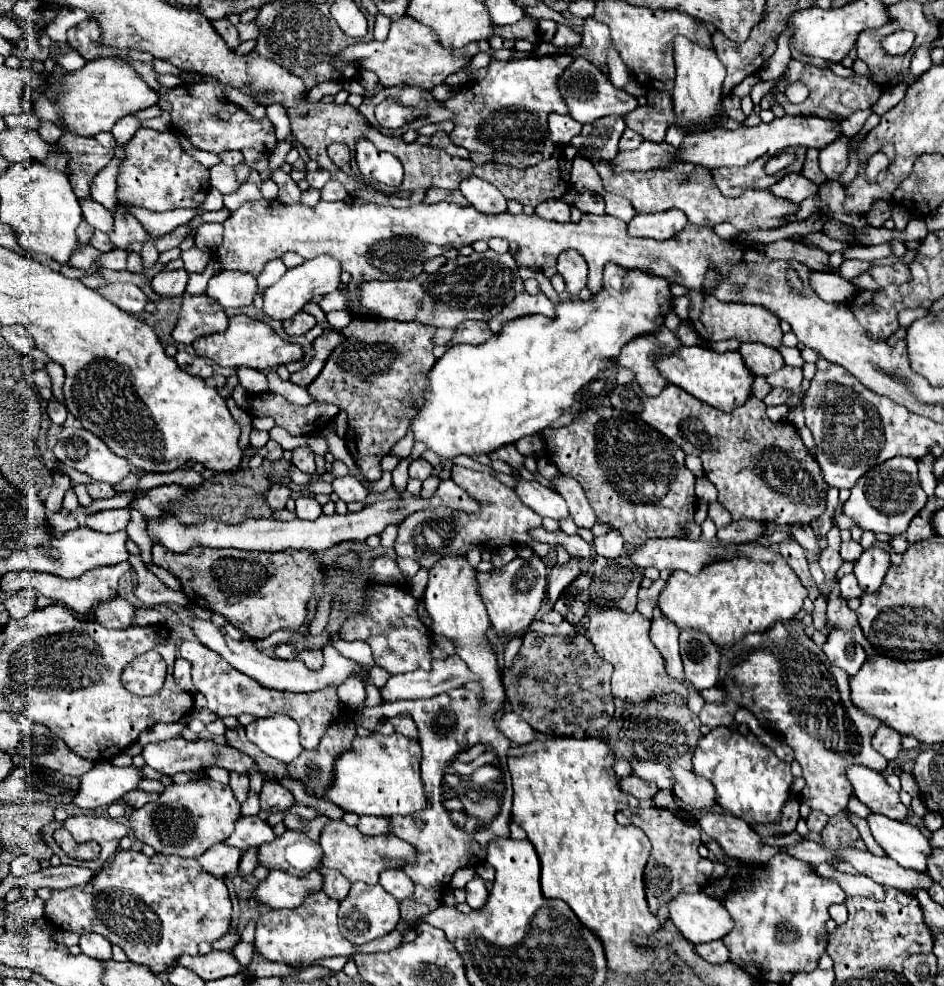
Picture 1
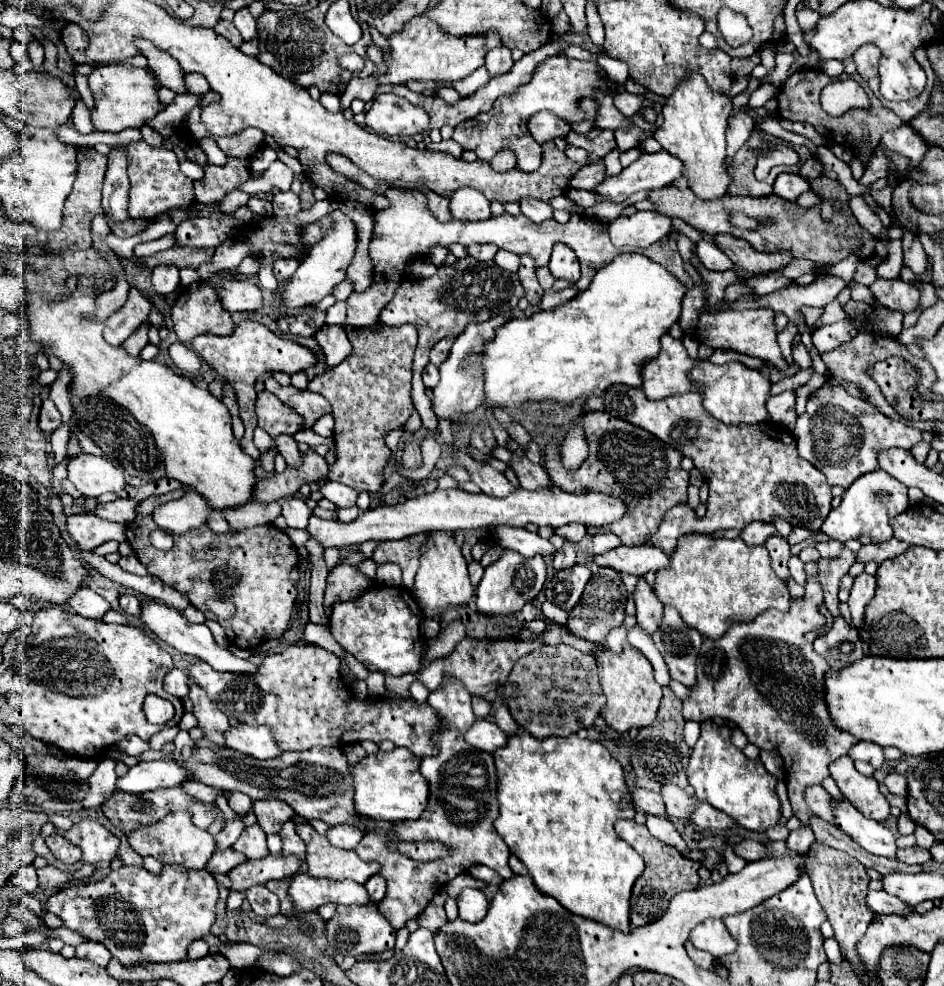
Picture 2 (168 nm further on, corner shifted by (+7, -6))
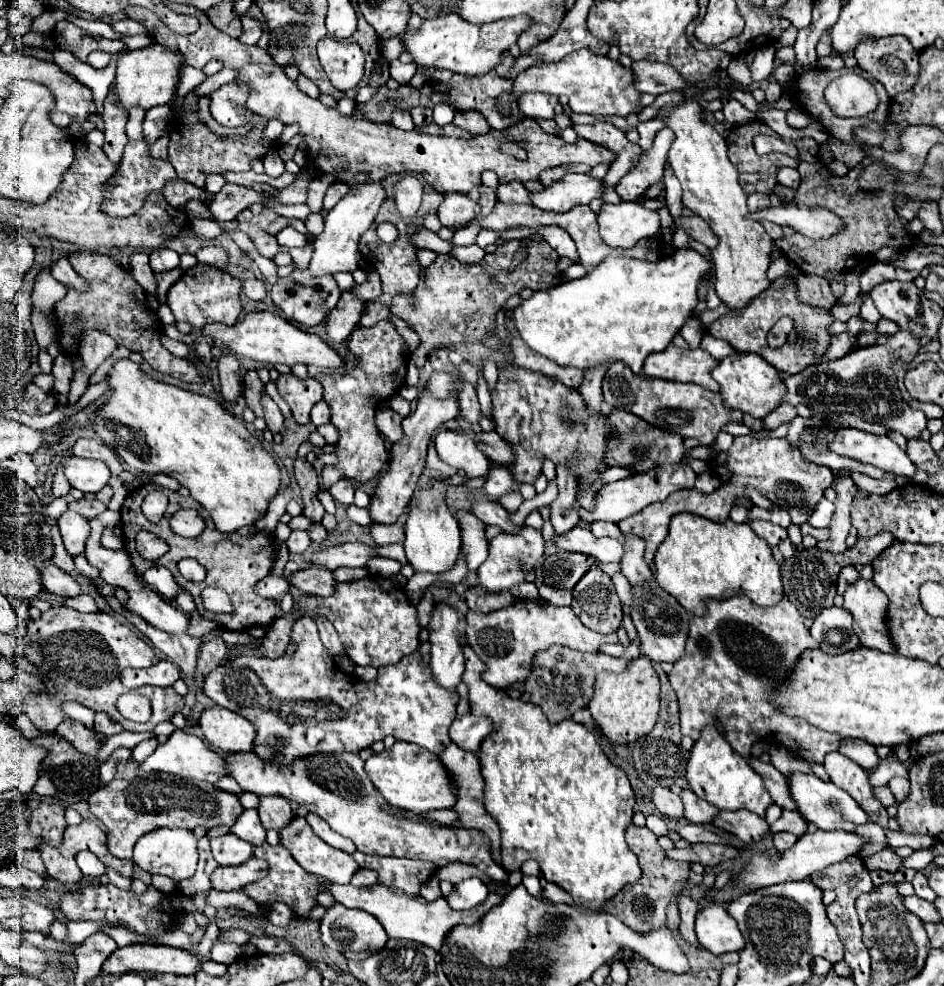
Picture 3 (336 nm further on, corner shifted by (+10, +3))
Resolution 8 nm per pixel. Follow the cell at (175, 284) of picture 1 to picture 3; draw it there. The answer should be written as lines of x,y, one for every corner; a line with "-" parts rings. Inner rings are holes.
155,249
151,255
149,255
149,265
155,273
161,273
161,271
169,271
169,269
175,269
179,265
179,253
171,251
171,249

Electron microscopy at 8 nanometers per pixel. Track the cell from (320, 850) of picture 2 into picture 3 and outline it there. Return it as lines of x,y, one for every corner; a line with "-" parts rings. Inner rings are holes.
295,817
289,827
281,829
279,831
279,843
283,847
289,849
289,853
293,855
293,859
309,873
321,877
321,879
327,879
331,883
349,883
349,879
353,877
353,873
359,869
359,865
353,861
351,855
339,851
339,849
333,849
329,847
325,841
321,841
313,829
309,827
309,823
303,819
303,817

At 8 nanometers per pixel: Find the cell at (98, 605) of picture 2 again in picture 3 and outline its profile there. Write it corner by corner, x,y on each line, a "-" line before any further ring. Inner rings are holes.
53,563
41,565
41,579
43,579
43,587
47,591
59,595
59,597
77,597
77,595
81,595
81,585
77,583
77,579
63,573

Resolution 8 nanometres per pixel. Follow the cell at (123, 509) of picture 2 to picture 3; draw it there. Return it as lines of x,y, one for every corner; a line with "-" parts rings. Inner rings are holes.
81,499
81,501
69,503
69,509
77,511
83,519
95,519
97,515
101,515
105,511
105,503
101,503
97,499

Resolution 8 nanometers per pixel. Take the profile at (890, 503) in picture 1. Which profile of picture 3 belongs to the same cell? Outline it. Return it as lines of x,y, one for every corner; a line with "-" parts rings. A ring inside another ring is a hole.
821,499
813,511
813,515
809,517
809,525
811,527
829,527
829,521
833,517
835,505
829,503
827,499

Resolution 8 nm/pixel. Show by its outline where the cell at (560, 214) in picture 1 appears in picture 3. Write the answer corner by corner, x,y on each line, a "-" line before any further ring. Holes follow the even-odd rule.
519,181
499,183
497,201
501,201
501,203
527,203
529,205
529,191

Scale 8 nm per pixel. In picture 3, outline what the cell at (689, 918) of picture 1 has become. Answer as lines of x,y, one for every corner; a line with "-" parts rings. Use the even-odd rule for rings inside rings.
711,905
697,915
697,939
713,955
741,951
745,939
737,927
737,921
721,905

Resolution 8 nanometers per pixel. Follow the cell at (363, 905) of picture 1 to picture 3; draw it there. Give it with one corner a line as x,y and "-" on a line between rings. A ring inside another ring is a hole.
341,903
329,907
323,915
321,923
321,941
335,951
381,951
387,943
387,933
381,923
361,911
361,909
345,909

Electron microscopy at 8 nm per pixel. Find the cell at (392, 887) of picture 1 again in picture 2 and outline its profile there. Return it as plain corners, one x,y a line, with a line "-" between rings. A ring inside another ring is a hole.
374,874
366,884
364,888
368,890
368,896
374,904
378,904
384,896
386,896
386,880
380,876
380,874

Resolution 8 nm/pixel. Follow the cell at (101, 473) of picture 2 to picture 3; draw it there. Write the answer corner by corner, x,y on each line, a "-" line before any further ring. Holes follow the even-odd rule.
69,457
63,465
63,473
71,487
83,493
97,493
109,483
109,469
103,461
83,459
83,457

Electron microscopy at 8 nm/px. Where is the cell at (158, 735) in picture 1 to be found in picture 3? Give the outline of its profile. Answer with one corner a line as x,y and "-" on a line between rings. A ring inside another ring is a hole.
97,713
97,715
95,715
95,731
103,733
103,735
115,735
115,733
119,733
121,729
123,729
123,727
121,727
117,721
109,719
109,715
105,715
105,713

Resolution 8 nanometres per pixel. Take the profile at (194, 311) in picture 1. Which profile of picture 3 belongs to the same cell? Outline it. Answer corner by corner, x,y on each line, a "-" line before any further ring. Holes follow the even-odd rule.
197,263
187,269
183,277
167,291
167,305
175,315
175,321
187,321
195,329
205,327
207,323
225,323
233,325
241,313
241,281
217,267

